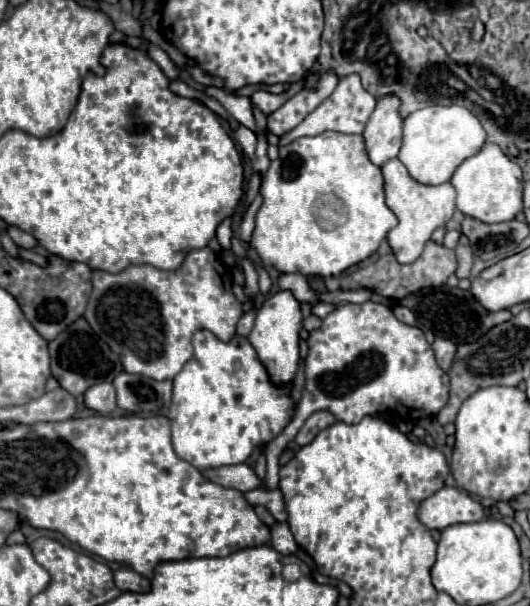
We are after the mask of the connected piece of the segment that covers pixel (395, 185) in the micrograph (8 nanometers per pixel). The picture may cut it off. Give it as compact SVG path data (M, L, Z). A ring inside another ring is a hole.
M391 159L389 163L385 163L381 167L381 171L383 171L383 179L385 179L387 207L399 219L399 223L389 231L387 241L393 249L393 255L397 257L397 261L403 265L409 265L419 259L425 243L431 239L431 233L437 227L443 227L451 219L451 215L455 211L455 189L451 183L433 187L433 185L421 185L421 183L413 181L409 177L405 165L399 163L397 159Z

